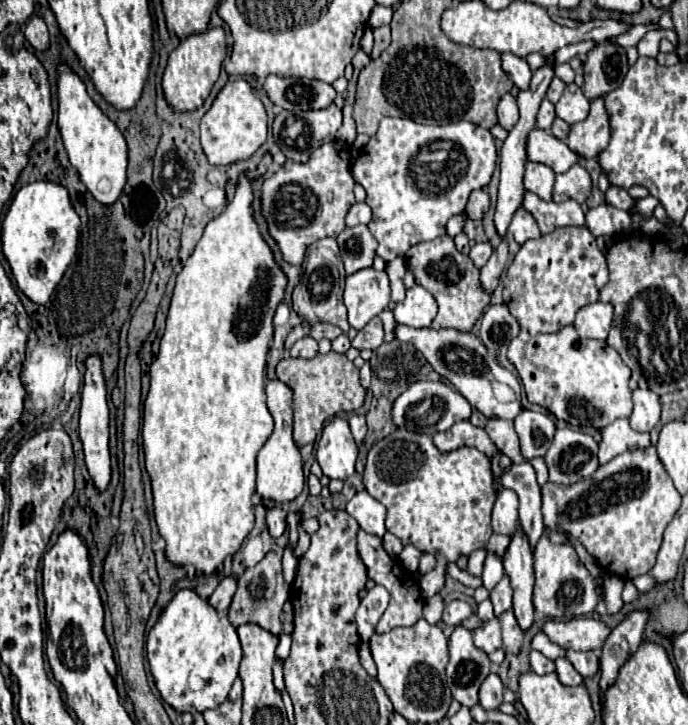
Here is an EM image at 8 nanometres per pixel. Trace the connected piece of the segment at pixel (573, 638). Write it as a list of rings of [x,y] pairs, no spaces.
[[[573,618],[567,622],[549,620],[543,632],[559,646],[573,650],[593,650],[599,652],[611,632],[607,624],[593,618]]]

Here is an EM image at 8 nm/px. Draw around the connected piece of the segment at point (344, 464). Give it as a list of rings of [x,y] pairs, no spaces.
[[[339,416],[329,420],[323,428],[321,440],[315,450],[323,474],[337,480],[349,478],[355,472],[357,452],[359,448],[351,436],[349,422]]]

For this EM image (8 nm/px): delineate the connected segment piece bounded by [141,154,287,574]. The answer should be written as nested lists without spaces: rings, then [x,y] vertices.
[[[265,154],[255,170],[247,170],[247,172],[239,174],[235,198],[227,204],[227,208],[219,216],[215,216],[205,226],[201,240],[197,242],[195,250],[191,252],[183,270],[179,272],[173,296],[171,296],[171,308],[167,314],[167,328],[165,328],[165,334],[161,338],[161,350],[159,350],[157,360],[149,368],[151,388],[149,388],[145,406],[143,406],[143,430],[141,430],[141,434],[143,434],[145,466],[147,466],[147,472],[151,478],[153,504],[155,504],[155,518],[157,518],[159,534],[167,542],[167,548],[165,548],[167,558],[179,566],[195,564],[195,568],[205,572],[205,574],[213,574],[223,564],[223,560],[227,556],[233,556],[241,548],[241,544],[249,536],[249,532],[253,530],[255,516],[251,496],[255,492],[255,456],[273,432],[273,416],[267,408],[267,394],[265,394],[265,364],[267,364],[267,352],[269,352],[269,346],[273,340],[273,316],[275,316],[277,306],[283,302],[285,288],[287,288],[287,276],[279,268],[279,264],[275,262],[273,250],[269,248],[269,244],[261,236],[259,226],[253,218],[253,208],[251,208],[251,202],[253,202],[251,184],[255,180],[259,180],[267,172],[269,166],[271,166],[271,156]]]

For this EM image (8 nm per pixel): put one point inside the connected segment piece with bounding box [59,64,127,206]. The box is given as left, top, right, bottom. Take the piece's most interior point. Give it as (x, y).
(96, 147)

